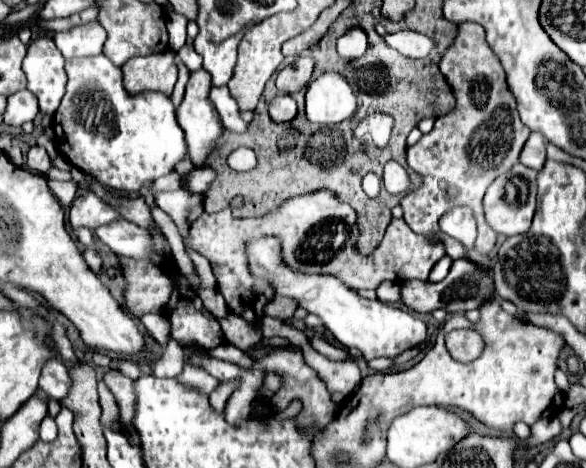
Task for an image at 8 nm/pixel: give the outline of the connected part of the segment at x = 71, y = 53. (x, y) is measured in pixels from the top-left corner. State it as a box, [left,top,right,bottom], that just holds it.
[54,20,106,60]

